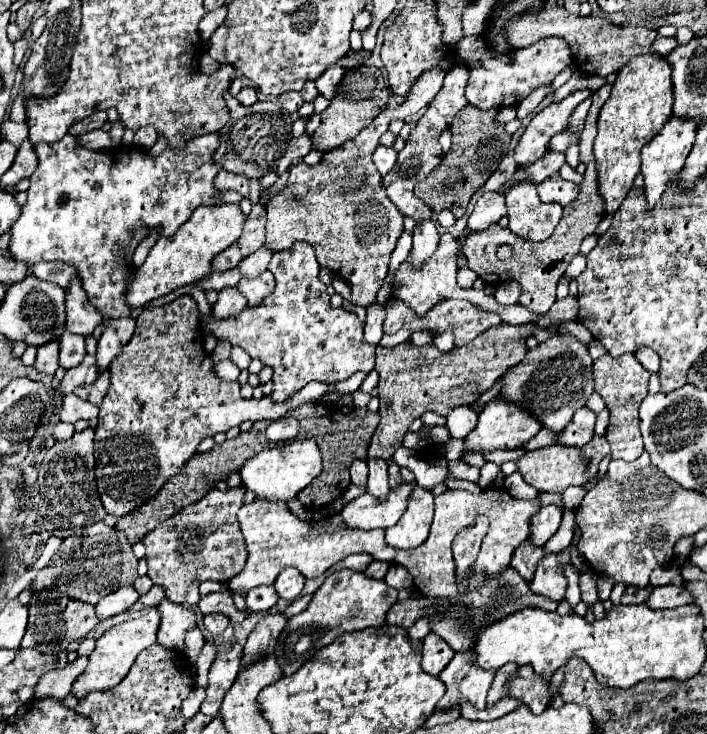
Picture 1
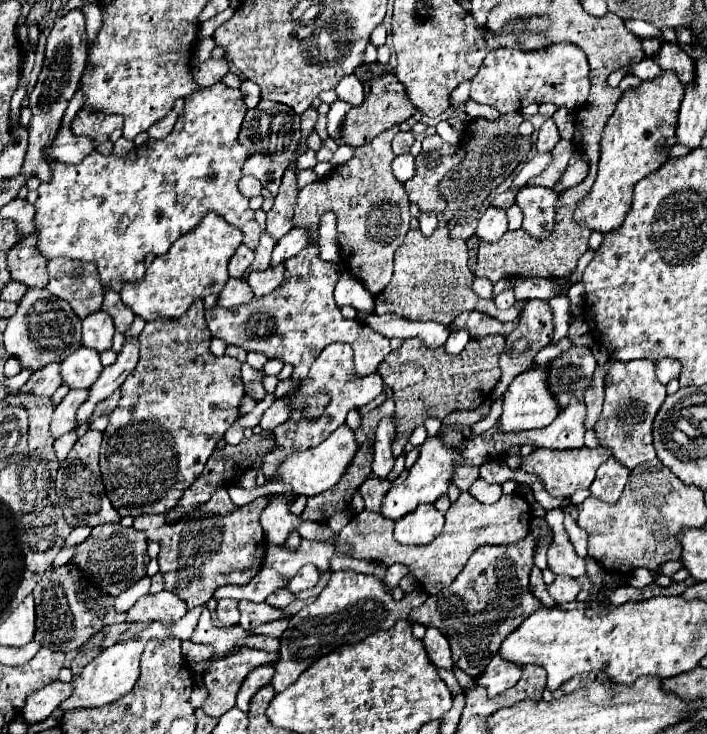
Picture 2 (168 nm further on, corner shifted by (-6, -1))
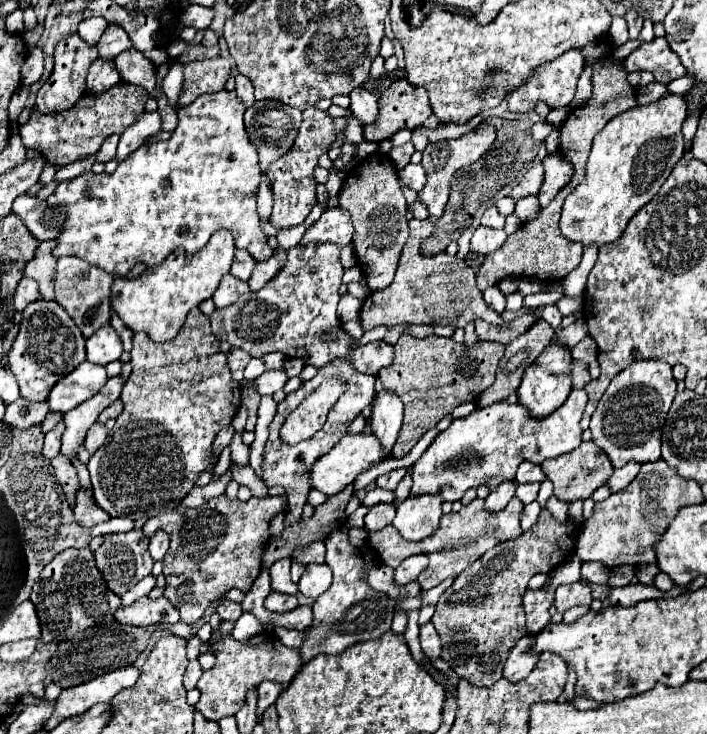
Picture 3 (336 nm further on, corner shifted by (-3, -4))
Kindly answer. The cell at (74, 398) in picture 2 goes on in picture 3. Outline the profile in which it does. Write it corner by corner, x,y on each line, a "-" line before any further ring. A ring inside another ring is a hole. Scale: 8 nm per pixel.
59,422
59,424
45,436
43,456
45,456
47,460
51,460
51,458
55,458
55,456
59,454
59,448
61,448
61,434
63,434
63,430
65,430
65,426
63,426
63,422

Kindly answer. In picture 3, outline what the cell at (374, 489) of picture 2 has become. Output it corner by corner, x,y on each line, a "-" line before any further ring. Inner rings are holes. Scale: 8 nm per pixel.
377,504
371,508
371,512
365,516
365,528
369,532
377,532
383,526
389,526
395,516
395,508
391,504

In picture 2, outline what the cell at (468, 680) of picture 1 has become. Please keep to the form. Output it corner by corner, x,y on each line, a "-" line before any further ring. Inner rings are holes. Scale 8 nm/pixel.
500,655
492,657
492,661
486,665
480,677
474,677
474,681
482,685
490,697
514,687
518,679
520,679
520,667
508,661
500,661

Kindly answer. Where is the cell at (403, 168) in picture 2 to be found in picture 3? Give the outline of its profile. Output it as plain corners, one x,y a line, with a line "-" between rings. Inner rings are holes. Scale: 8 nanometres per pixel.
407,164
405,168
399,170
399,174
401,174
403,182
405,182
409,188
413,188
415,192
419,192
419,190
425,186
427,176
425,176
425,170
423,170
421,164

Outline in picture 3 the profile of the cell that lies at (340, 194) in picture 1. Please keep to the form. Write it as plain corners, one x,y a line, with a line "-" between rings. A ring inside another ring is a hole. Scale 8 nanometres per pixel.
381,152
361,160
355,168
349,170
347,180
339,192
339,206
351,212
355,236
353,246
359,260
359,268
367,278
367,286
375,290
383,290
393,282
401,248
407,242
409,226
407,226
407,202
397,182
397,170
389,162
389,158

